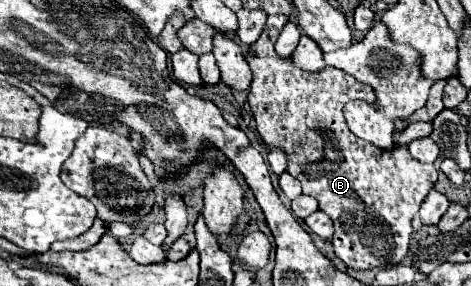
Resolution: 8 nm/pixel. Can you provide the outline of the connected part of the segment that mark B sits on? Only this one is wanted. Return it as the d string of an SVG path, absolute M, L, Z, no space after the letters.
M270 16L268 22L266 22L266 26L264 26L262 36L260 36L254 44L250 44L250 46L248 46L248 52L246 52L246 62L250 64L250 70L252 70L252 84L250 84L250 92L248 92L248 104L250 104L250 110L254 112L258 134L260 134L260 138L266 142L268 150L280 148L280 150L286 152L286 156L288 156L288 168L286 168L286 172L292 174L296 180L300 180L302 192L308 194L308 196L312 196L312 198L316 198L318 204L320 204L320 210L326 212L326 214L332 218L332 222L334 222L332 246L334 246L336 256L338 256L344 264L348 264L348 266L354 268L354 270L378 270L378 268L386 268L386 266L398 266L398 264L406 258L406 254L408 254L408 240L410 240L410 236L412 236L412 218L414 218L416 212L420 210L420 204L424 202L426 194L434 188L434 182L436 182L436 178L438 178L438 172L436 172L436 168L434 168L432 164L416 162L416 160L408 154L406 146L396 146L394 150L382 150L382 148L378 148L378 146L374 146L374 144L370 144L370 142L364 142L364 140L356 138L356 136L350 132L350 128L346 126L342 108L344 108L346 102L356 100L356 98L366 100L366 102L374 102L374 92L372 92L372 88L366 86L366 84L362 84L362 82L358 82L358 80L352 78L350 74L346 74L346 72L342 72L342 70L338 70L338 68L332 68L332 66L326 66L324 70L310 74L310 72L304 72L304 70L296 68L290 60L282 60L282 58L274 52L274 42L276 42L278 32L282 30L282 26L284 26L286 22L288 22L288 16Z

